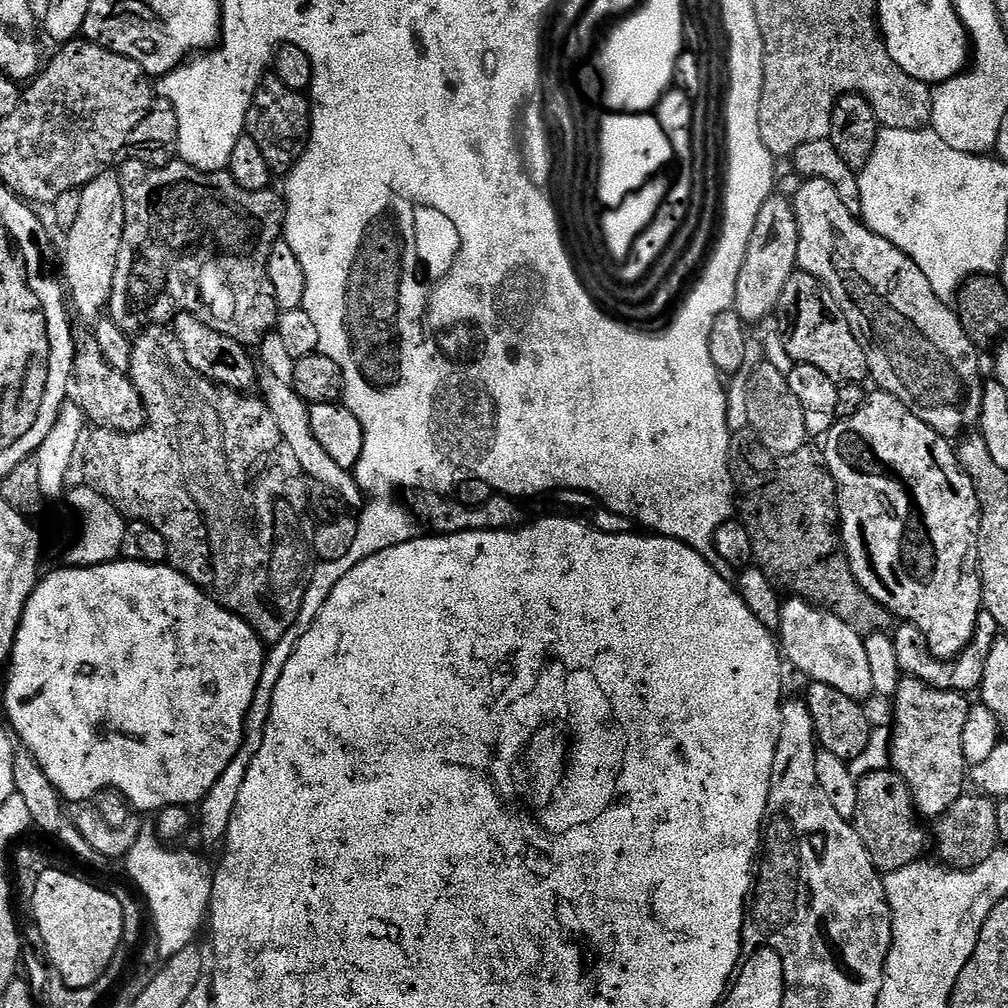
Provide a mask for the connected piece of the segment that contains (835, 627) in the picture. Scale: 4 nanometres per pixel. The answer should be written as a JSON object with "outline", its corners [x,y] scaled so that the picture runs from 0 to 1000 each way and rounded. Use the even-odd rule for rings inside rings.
{"outline":[[[782,593],[777,596],[774,605],[772,639],[776,651],[811,679],[827,681],[835,688],[850,696],[857,696],[866,689],[863,673],[863,655],[865,651],[859,640],[858,632],[848,627],[839,617],[835,617],[826,607],[813,601],[807,601],[800,595]]]}

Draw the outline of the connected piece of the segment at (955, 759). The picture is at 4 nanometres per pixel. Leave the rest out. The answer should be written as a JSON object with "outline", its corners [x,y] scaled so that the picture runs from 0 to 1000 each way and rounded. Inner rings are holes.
{"outline":[[[898,670],[887,697],[884,765],[901,777],[910,807],[914,811],[930,812],[958,786],[954,726],[961,706],[961,691],[944,684],[931,685],[918,676]]]}

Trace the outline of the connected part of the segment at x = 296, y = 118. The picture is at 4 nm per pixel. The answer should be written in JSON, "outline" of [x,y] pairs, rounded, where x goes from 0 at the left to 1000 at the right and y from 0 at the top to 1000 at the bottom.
{"outline":[[[272,73],[263,74],[254,86],[254,92],[250,94],[250,104],[246,106],[244,134],[256,141],[256,149],[260,149],[260,154],[271,169],[289,168],[305,149],[306,139],[310,136],[307,96],[302,91],[294,91],[284,85]]]}

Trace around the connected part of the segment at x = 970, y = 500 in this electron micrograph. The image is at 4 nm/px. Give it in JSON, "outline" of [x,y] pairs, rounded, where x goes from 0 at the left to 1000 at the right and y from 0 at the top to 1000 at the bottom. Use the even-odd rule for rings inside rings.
{"outline":[[[872,387],[866,388],[858,396],[857,400],[848,409],[830,416],[829,421],[822,427],[821,432],[816,434],[815,455],[821,461],[821,469],[829,480],[829,490],[831,493],[831,503],[833,505],[833,518],[831,521],[832,531],[835,533],[835,544],[837,544],[841,561],[845,563],[845,568],[849,576],[876,601],[880,607],[884,607],[886,612],[894,616],[911,622],[921,638],[921,646],[932,656],[940,657],[949,652],[962,638],[967,627],[968,615],[974,606],[974,596],[972,593],[972,559],[970,558],[970,522],[972,521],[972,499],[966,486],[966,478],[956,468],[956,463],[952,461],[952,453],[949,445],[942,441],[941,434],[934,433],[919,419],[915,419],[909,414],[895,398],[887,395],[882,389]]]}

